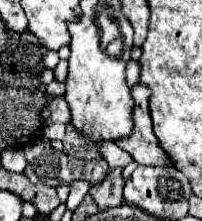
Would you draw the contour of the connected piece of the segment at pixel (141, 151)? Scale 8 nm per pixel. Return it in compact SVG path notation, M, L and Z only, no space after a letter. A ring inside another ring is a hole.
M135 83L131 89L135 99L133 107L133 131L127 139L117 139L115 143L125 149L139 165L167 165L169 159L161 149L149 115L149 97L151 89L143 87L143 83Z

